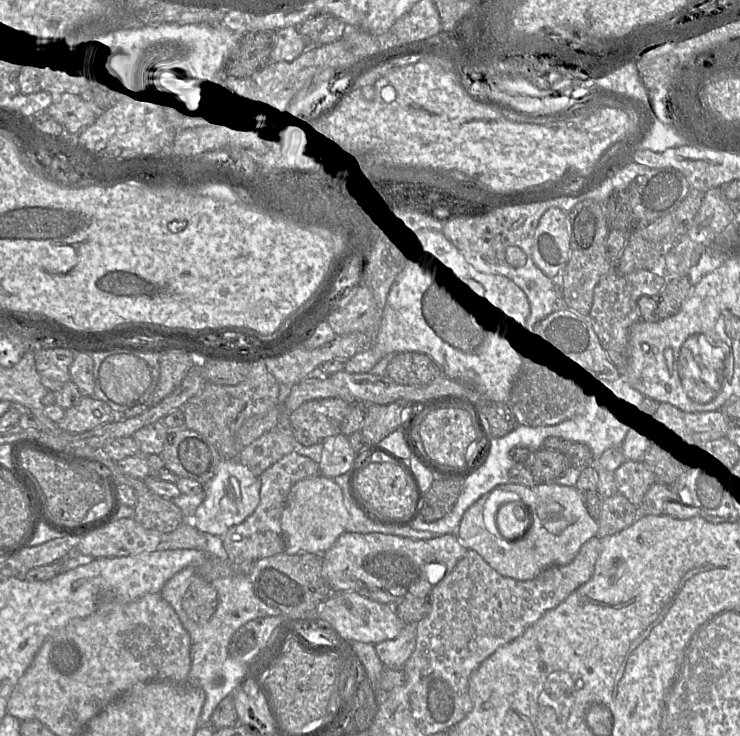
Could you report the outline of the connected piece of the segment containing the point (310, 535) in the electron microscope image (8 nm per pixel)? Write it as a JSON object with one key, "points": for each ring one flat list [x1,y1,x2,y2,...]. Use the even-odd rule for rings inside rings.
{"points":[[324,475,297,482,290,490,281,517,285,534,285,553,324,554,346,532,349,513,344,505,342,489]]}

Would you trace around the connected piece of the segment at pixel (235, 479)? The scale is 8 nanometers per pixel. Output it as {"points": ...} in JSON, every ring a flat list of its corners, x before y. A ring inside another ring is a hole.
{"points":[[223,459,212,479,204,484,206,498,197,508,193,524,204,533,224,537,227,531,245,521,260,502,260,478,255,476,239,459]]}

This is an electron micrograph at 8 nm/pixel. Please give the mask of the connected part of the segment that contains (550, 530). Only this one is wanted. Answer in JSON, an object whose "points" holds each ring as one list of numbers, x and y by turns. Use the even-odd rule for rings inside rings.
{"points":[[507,483,483,495,466,510,456,536,466,549,477,552,500,575,527,581,548,567,572,562,582,545,596,537,597,532,598,521,589,515,584,496,575,487,556,483,537,483,533,487],[506,503,519,503,528,512,528,526,515,540,503,538,496,524,497,512]]}

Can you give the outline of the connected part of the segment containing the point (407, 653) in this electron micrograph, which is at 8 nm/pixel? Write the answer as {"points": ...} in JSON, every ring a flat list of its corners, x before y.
{"points":[[406,624,395,639,375,644,375,650,386,669,403,669,415,650,416,639,416,624]]}

